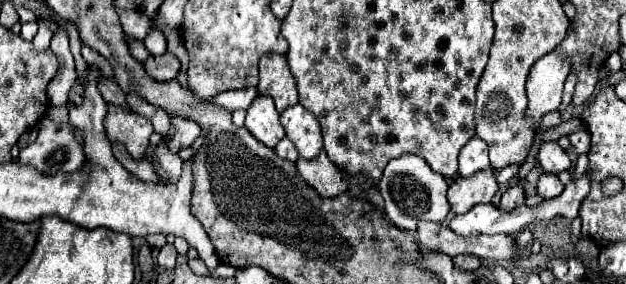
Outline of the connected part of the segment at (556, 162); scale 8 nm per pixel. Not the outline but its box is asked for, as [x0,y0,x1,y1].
[537,142,571,174]

